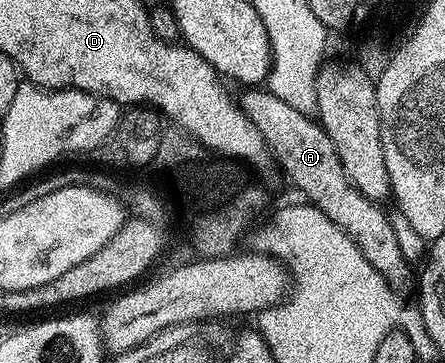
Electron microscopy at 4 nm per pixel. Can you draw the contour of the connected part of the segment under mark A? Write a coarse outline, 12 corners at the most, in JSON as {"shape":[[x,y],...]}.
{"shape":[[267,89],[238,105],[288,179],[389,281],[398,233],[313,116]]}

